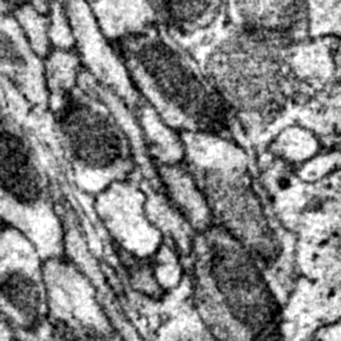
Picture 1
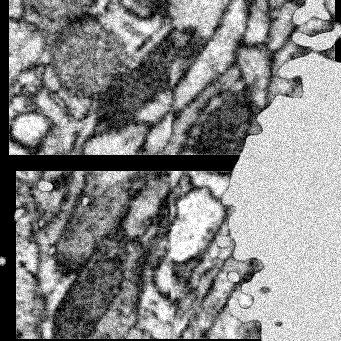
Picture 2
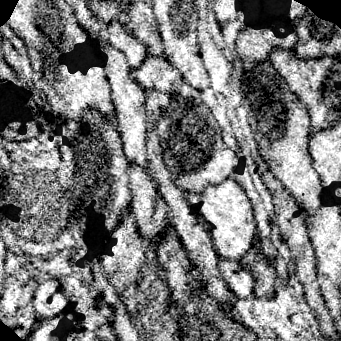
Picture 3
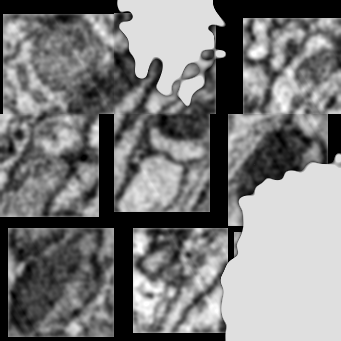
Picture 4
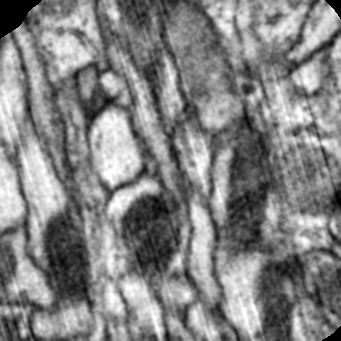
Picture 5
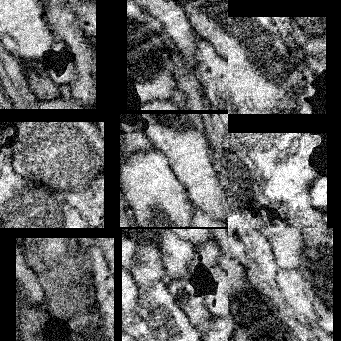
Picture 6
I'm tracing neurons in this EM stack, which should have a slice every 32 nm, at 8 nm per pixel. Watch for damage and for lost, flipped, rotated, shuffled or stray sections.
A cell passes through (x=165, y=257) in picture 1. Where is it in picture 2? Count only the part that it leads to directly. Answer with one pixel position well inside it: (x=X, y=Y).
(x=167, y=274)

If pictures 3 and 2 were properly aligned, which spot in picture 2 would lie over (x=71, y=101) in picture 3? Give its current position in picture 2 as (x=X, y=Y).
(x=175, y=18)

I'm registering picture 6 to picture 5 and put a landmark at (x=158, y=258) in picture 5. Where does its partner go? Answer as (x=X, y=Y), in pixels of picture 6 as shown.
(x=325, y=255)

